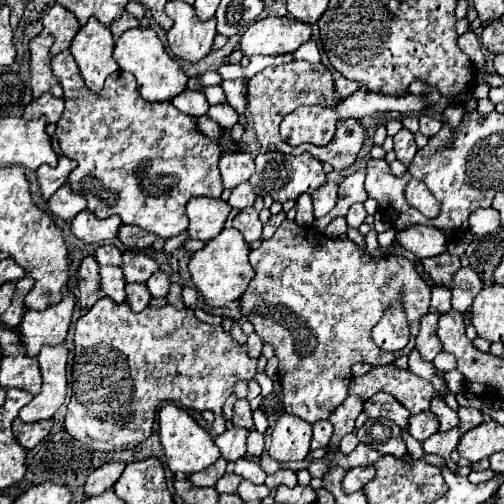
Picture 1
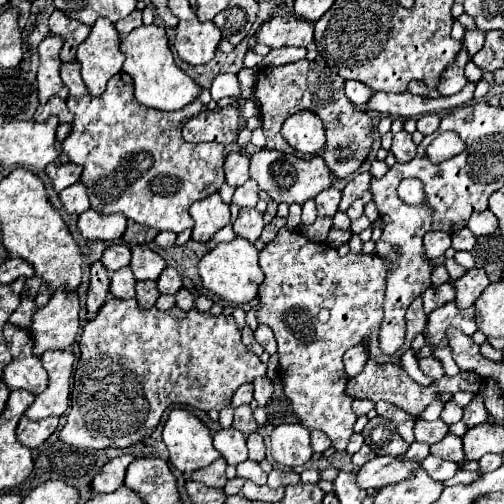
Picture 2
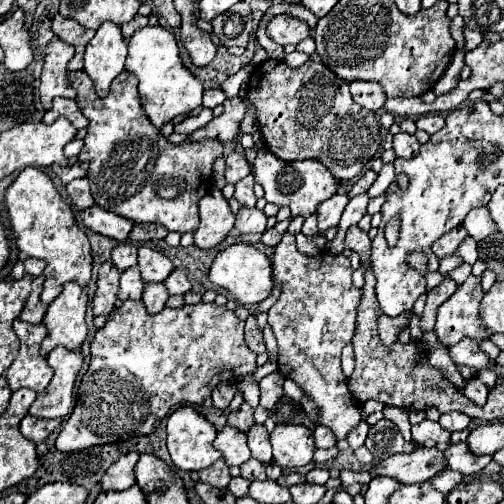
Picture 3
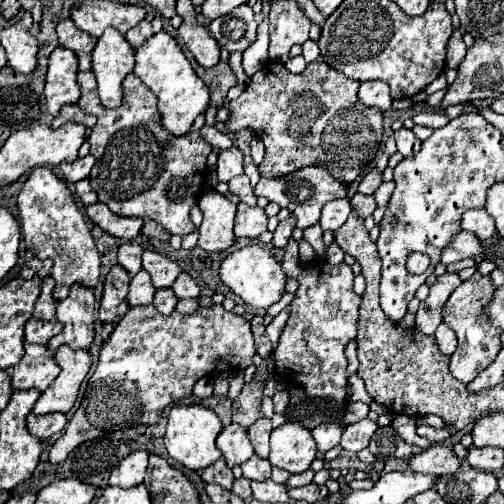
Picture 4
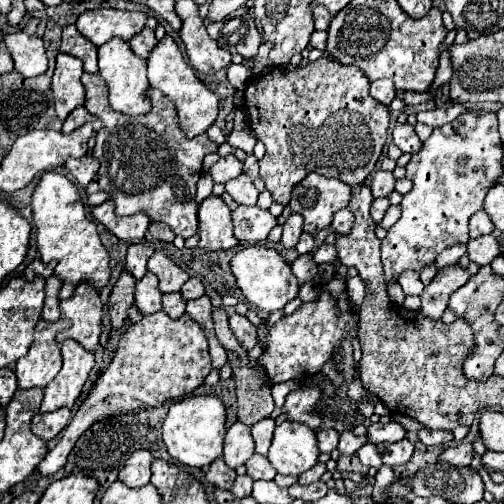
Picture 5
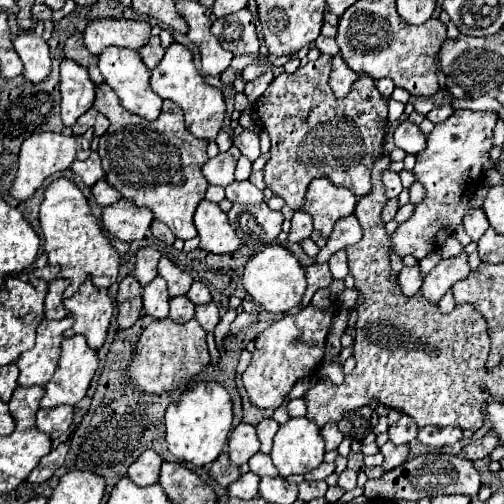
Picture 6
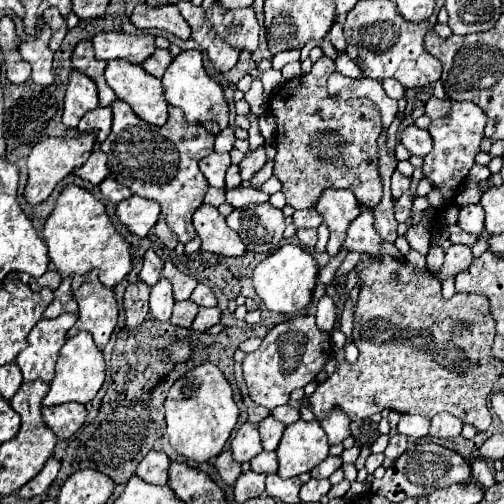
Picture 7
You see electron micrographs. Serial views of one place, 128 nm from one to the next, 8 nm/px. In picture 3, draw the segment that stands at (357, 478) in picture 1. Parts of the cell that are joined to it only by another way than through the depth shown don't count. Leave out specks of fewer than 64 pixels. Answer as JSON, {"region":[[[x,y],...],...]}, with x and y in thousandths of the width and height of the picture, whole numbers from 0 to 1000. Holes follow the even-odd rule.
{"region":[[[829,889],[813,901],[782,901],[754,913],[742,929],[742,944],[782,948],[790,960],[833,960],[861,948],[885,929],[885,913],[869,889]]]}

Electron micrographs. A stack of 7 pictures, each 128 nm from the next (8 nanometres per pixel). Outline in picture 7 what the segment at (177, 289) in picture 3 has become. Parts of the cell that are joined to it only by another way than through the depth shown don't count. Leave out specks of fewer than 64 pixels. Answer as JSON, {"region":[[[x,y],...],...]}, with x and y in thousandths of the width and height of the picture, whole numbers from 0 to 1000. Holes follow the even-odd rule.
{"region":[[[393,563],[377,587],[381,599],[389,599],[393,607],[429,607],[429,591],[425,591],[425,579],[417,567],[409,563]]]}

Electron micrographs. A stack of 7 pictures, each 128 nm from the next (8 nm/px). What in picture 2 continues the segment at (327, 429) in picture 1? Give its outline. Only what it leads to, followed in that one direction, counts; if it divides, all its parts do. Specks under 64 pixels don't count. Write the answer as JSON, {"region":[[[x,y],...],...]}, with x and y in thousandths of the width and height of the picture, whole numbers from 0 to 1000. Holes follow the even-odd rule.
{"region":[[[619,853],[619,893],[623,897],[643,897],[655,889],[655,873],[639,853]]]}

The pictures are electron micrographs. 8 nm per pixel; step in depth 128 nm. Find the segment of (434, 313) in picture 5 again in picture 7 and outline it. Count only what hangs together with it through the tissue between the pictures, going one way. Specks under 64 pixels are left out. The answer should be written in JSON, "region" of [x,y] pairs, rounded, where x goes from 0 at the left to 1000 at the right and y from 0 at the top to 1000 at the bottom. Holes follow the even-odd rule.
{"region":[[[897,484],[893,496],[885,500],[885,512],[881,512],[877,532],[865,540],[865,552],[877,560],[889,548],[905,548],[913,540],[925,540],[929,528],[933,528],[933,520],[937,520],[933,492],[929,488],[917,488],[917,484]]]}

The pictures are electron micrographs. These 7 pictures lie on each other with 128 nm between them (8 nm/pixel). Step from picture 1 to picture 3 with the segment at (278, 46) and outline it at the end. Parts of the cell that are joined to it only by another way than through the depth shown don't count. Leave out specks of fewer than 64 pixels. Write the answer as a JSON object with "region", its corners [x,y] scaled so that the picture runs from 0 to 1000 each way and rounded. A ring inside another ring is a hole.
{"region":[[[544,32],[532,52],[528,52],[528,67],[532,75],[540,75],[548,87],[567,91],[567,87],[591,87],[603,75],[615,71],[615,56],[607,44],[587,40],[579,32]]]}

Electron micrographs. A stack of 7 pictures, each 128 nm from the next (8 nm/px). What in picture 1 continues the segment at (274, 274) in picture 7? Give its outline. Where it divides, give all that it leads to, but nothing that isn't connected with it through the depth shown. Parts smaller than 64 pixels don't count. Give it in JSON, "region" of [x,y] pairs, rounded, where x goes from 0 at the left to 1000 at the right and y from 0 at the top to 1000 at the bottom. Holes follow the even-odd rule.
{"region":[[[444,452],[433,468],[413,476],[405,492],[397,492],[393,500],[381,504],[381,512],[373,520],[373,536],[381,544],[385,567],[405,587],[405,599],[413,607],[440,611],[452,599],[464,599],[480,587],[484,571],[492,567],[492,560],[504,548],[504,540],[492,524],[492,500],[496,500],[496,492],[484,480],[484,472],[476,468],[476,460],[468,460],[464,452]]]}

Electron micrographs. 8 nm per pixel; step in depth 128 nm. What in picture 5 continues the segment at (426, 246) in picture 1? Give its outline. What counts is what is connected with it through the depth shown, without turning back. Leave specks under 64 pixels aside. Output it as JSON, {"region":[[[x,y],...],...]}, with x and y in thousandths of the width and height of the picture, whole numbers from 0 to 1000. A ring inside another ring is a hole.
{"region":[[[948,468],[937,472],[929,480],[929,500],[925,500],[929,516],[948,524],[948,528],[964,528],[976,520],[980,508],[988,508],[988,484],[980,468]]]}

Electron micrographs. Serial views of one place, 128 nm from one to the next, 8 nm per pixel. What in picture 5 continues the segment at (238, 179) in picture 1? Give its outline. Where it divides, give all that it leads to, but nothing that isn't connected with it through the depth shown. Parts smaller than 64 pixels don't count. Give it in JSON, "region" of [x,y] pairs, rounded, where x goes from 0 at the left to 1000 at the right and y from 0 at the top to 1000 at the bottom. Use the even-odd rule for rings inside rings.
{"region":[[[452,306],[452,310],[437,313],[437,317],[417,333],[417,345],[421,345],[425,361],[448,365],[452,357],[476,349],[476,345],[480,345],[480,333],[484,333],[484,321],[480,321],[476,313],[468,313],[464,306]]]}

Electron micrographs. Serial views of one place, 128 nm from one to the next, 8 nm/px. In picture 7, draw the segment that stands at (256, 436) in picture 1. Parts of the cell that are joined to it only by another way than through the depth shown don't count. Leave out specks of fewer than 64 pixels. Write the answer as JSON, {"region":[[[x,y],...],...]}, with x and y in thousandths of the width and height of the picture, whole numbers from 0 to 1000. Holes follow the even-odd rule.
{"region":[[[532,825],[528,833],[520,833],[512,841],[512,857],[516,857],[516,869],[520,869],[524,893],[540,897],[552,885],[552,877],[560,869],[560,853],[563,853],[563,841],[552,837],[544,825]]]}

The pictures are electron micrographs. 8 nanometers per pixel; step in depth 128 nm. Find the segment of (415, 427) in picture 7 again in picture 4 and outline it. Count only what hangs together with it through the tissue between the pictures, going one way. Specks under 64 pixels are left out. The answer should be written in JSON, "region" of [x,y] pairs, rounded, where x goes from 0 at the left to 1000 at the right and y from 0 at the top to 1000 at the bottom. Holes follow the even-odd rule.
{"region":[[[722,829],[714,837],[702,837],[702,841],[687,841],[683,833],[669,831],[669,839],[675,845],[683,845],[679,877],[675,881],[679,881],[679,889],[687,889],[694,897],[714,897],[718,889],[726,889],[730,877],[734,877],[734,869],[738,869],[738,861],[750,849],[750,841],[738,837],[738,833],[730,833],[730,829]]]}

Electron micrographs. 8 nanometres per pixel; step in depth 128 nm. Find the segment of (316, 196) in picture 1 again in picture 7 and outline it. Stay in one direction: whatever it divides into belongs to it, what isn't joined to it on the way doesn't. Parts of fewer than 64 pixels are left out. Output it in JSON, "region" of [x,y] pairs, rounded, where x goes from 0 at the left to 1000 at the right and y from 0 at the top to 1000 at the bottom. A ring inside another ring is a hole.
{"region":[[[718,413],[718,425],[706,437],[698,437],[698,444],[690,448],[679,492],[702,500],[734,500],[734,504],[778,504],[786,516],[802,516],[802,508],[782,484],[754,476],[738,440],[742,440],[738,417]]]}

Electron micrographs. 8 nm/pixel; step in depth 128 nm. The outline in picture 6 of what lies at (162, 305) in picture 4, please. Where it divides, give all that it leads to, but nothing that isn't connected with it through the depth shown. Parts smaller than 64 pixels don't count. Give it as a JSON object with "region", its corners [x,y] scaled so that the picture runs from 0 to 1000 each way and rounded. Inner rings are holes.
{"region":[[[369,587],[337,591],[337,631],[345,639],[369,639],[385,627],[385,603]]]}

